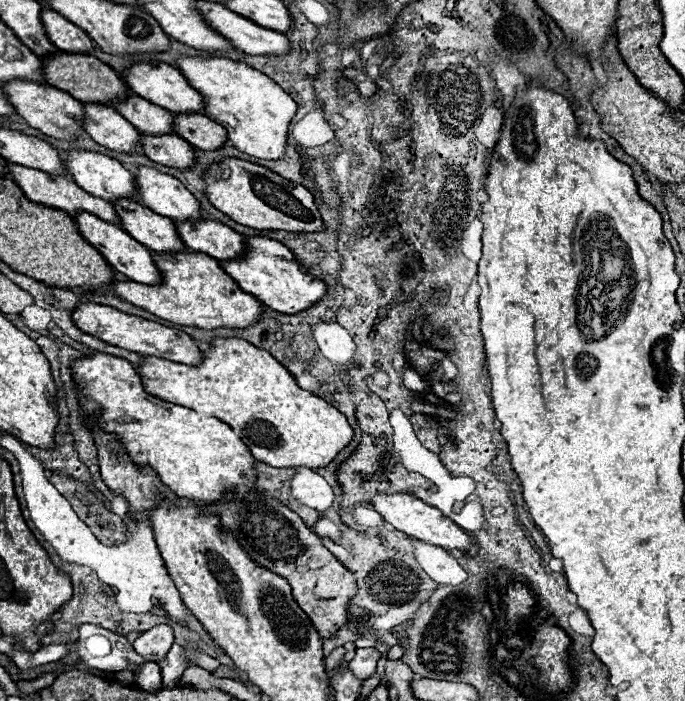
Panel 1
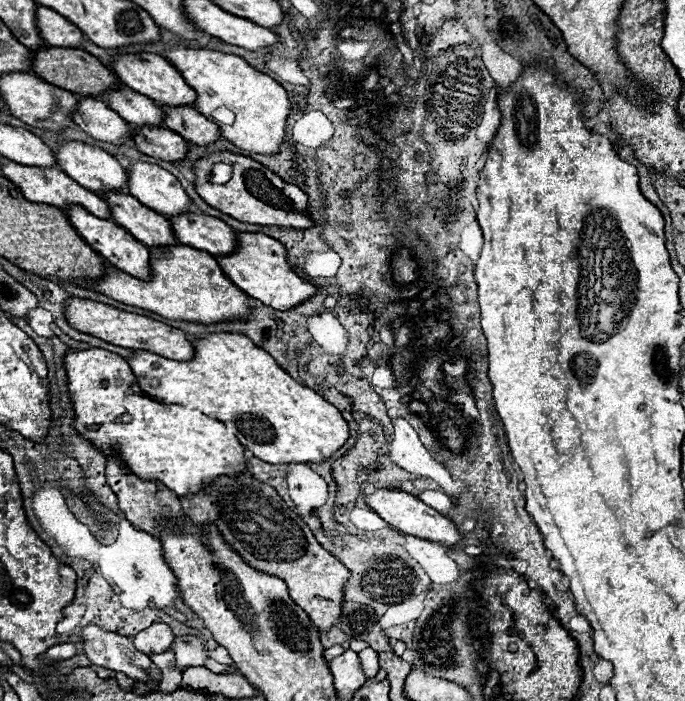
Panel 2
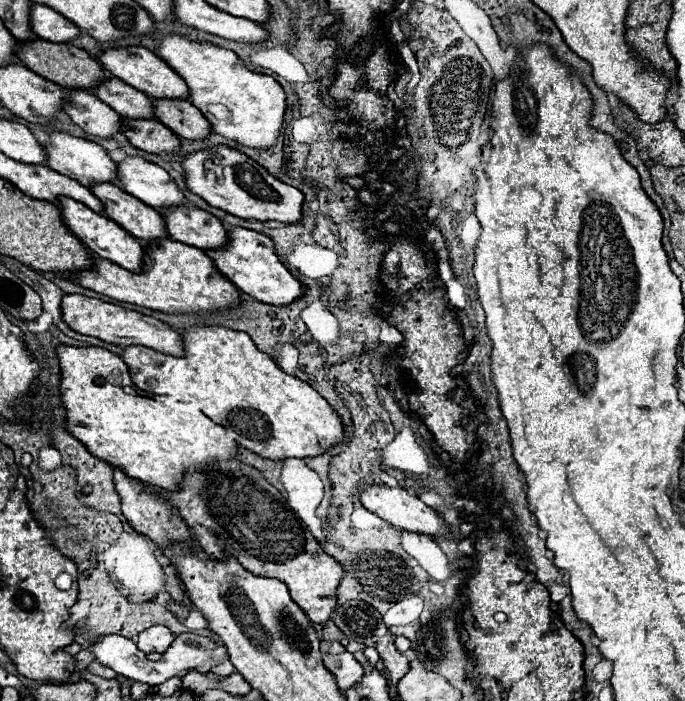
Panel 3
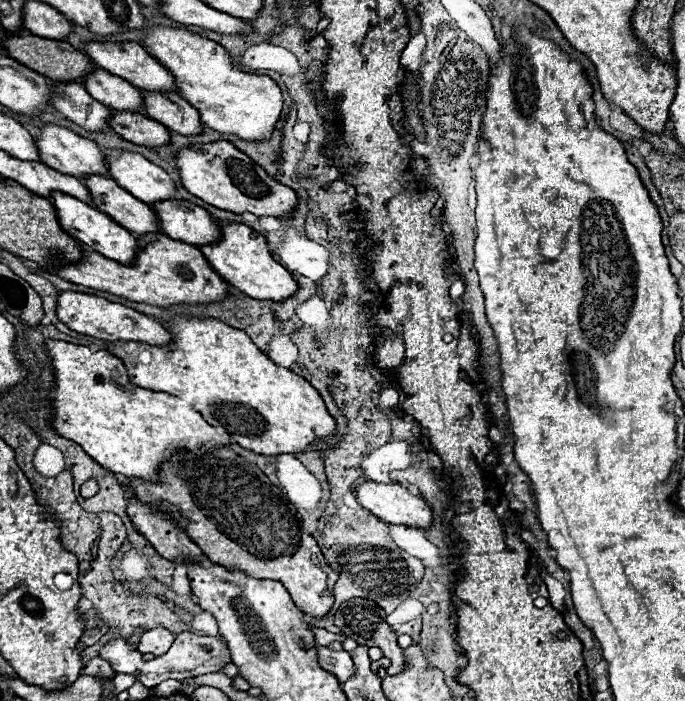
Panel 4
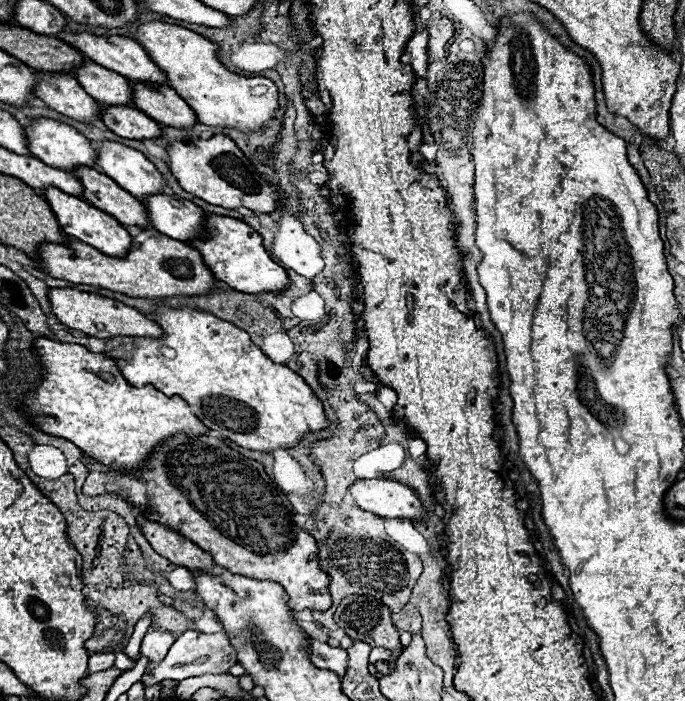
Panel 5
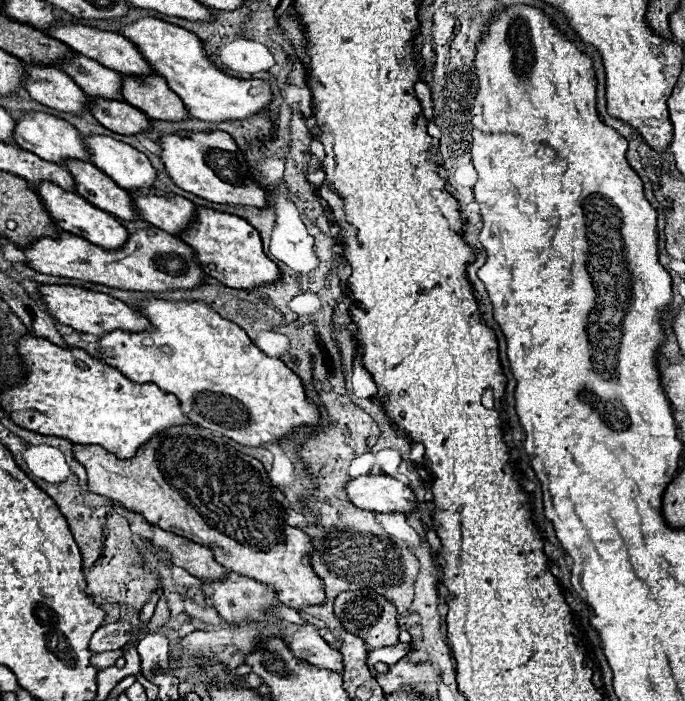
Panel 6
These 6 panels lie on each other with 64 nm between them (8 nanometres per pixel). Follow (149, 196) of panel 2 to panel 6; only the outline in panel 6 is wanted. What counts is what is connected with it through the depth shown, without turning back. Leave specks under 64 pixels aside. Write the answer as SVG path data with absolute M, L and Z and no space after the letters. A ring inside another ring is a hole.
M110 136L84 138L90 152L90 162L108 174L124 190L146 190L156 182L156 168L136 148L118 142Z

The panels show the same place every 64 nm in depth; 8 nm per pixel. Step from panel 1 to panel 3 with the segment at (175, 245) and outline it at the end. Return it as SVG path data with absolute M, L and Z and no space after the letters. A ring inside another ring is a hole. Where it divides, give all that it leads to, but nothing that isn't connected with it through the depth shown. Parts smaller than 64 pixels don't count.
M96 184L90 190L98 200L102 200L108 218L120 224L132 236L142 240L168 238L168 230L160 212L140 204L140 200L128 196L116 184Z

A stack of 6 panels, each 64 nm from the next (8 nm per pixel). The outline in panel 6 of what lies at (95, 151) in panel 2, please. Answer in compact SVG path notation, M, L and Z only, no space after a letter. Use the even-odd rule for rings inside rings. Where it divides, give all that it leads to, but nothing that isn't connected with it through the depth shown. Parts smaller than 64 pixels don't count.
M26 112L24 118L18 120L14 134L16 134L16 142L20 144L20 148L40 156L46 162L54 162L54 164L64 164L66 160L88 162L88 150L86 150L84 138L78 134L78 130L72 124L56 116L42 114L42 112Z

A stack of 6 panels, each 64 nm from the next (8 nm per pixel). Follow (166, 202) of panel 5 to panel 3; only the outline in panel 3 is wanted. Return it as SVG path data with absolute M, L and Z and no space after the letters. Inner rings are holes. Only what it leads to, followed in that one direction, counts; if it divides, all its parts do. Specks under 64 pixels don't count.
M180 206L162 210L162 216L166 220L170 238L176 242L184 242L202 250L218 250L228 242L228 232L222 220L208 214L206 210Z

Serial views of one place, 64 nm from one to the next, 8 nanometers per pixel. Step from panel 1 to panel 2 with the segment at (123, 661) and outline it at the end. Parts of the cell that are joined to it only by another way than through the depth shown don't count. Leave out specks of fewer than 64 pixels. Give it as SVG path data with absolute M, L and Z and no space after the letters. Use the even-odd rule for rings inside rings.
M88 624L82 628L82 640L84 640L84 654L88 656L92 666L124 672L138 682L144 682L148 678L160 680L160 670L154 666L154 662L146 654L134 648L130 638L120 636L116 632L106 632L96 624ZM88 638L102 638L104 650L94 652L92 648L88 648L86 644Z

